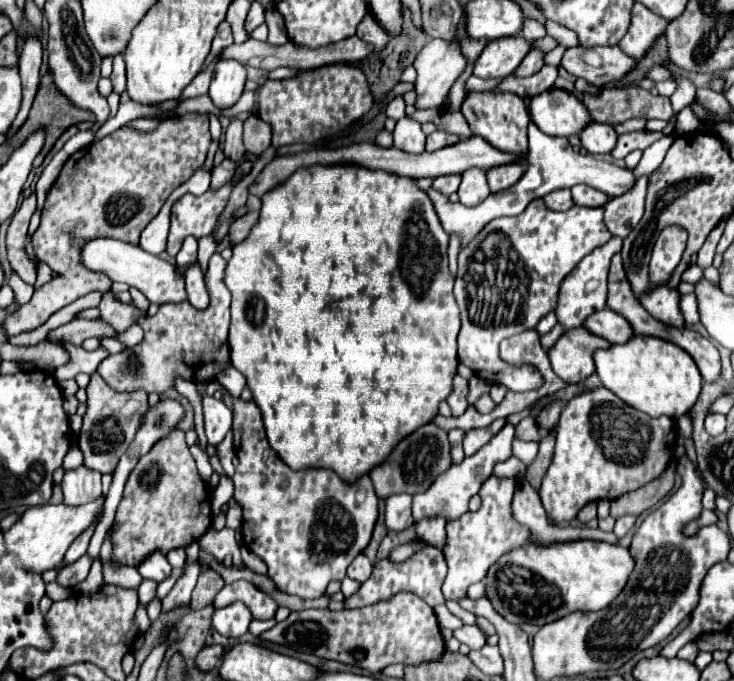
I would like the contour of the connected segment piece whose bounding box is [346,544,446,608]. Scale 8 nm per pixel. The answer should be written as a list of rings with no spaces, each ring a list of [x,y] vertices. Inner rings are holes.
[[[424,546],[416,554],[412,554],[406,562],[390,562],[390,560],[380,560],[374,564],[372,576],[360,586],[360,590],[346,598],[346,608],[364,608],[374,602],[390,600],[398,592],[414,592],[418,594],[428,606],[438,606],[446,604],[446,598],[442,594],[442,582],[446,578],[446,560],[442,558],[442,552],[434,546]],[[358,600],[358,602],[356,602]]]

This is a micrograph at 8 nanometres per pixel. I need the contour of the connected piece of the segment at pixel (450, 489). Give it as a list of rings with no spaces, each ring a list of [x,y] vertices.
[[[508,422],[486,446],[482,446],[476,454],[472,454],[470,458],[464,458],[460,464],[450,466],[444,474],[440,474],[434,484],[430,486],[430,490],[422,492],[422,494],[414,494],[414,502],[412,502],[412,516],[414,520],[422,520],[422,518],[434,518],[434,516],[442,516],[444,520],[454,520],[460,518],[460,514],[464,514],[468,510],[468,500],[470,496],[478,494],[480,486],[484,484],[484,480],[492,474],[492,468],[496,462],[506,460],[512,456],[512,438],[514,438],[514,426]]]

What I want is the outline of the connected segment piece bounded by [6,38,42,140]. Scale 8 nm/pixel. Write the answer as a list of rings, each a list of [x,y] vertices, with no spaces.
[[[28,38],[20,52],[20,66],[18,66],[22,78],[22,106],[10,130],[6,132],[6,140],[10,140],[10,136],[14,136],[28,118],[28,112],[32,108],[40,84],[40,68],[42,68],[42,44],[38,38]]]

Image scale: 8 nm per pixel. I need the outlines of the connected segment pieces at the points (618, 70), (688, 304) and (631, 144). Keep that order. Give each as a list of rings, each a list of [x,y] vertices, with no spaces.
[[[596,46],[596,48],[568,48],[562,56],[562,66],[574,74],[584,78],[586,82],[602,88],[610,82],[620,82],[628,72],[636,68],[638,60],[622,54],[618,46]]]
[[[684,294],[680,306],[682,306],[682,314],[684,314],[686,324],[688,324],[688,326],[694,326],[694,308],[698,306],[694,294]]]
[[[640,130],[640,132],[625,133],[618,136],[618,142],[610,152],[610,155],[616,159],[624,159],[630,152],[634,150],[644,151],[646,146],[654,144],[658,138],[662,138],[662,132],[648,132],[648,130]]]

